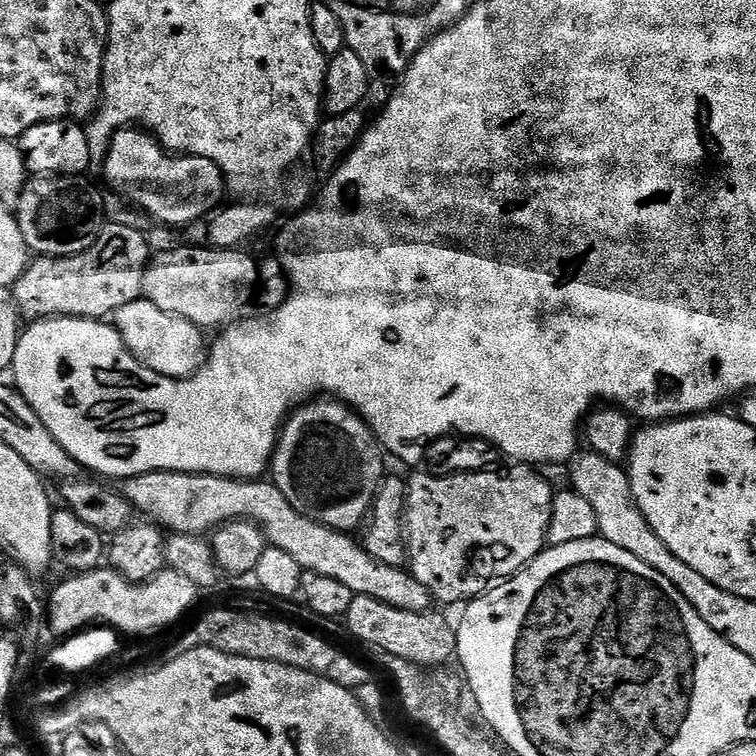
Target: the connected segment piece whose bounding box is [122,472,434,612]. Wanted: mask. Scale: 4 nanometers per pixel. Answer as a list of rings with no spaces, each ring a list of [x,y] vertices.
[[[147,472],[141,476],[129,476],[123,484],[122,493],[130,501],[133,509],[139,515],[140,512],[144,515],[141,517],[147,518],[169,533],[203,537],[229,521],[251,520],[264,531],[264,539],[271,547],[286,550],[286,554],[291,554],[305,572],[326,574],[326,578],[335,578],[338,582],[342,582],[342,586],[347,586],[353,596],[378,598],[378,602],[386,602],[388,606],[398,606],[400,610],[427,612],[433,607],[432,595],[412,577],[407,567],[386,566],[386,562],[374,559],[359,539],[306,518],[298,510],[294,510],[290,502],[286,502],[286,494],[282,494],[277,485],[267,479],[237,480],[230,476],[205,476],[202,472]]]

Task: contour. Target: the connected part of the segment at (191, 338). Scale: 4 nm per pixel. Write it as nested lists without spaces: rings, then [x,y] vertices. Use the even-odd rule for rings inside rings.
[[[141,298],[122,306],[110,320],[119,339],[121,336],[128,347],[127,355],[160,376],[169,376],[175,380],[195,376],[206,359],[205,333],[201,327],[178,314],[169,314],[158,309],[153,302],[146,299]]]

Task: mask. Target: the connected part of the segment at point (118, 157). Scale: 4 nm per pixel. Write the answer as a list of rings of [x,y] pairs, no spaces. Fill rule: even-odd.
[[[139,126],[120,128],[112,135],[102,170],[113,193],[119,194],[160,226],[191,226],[196,221],[203,221],[204,215],[226,192],[224,173],[217,164],[210,162],[210,158],[170,153],[151,132]]]

